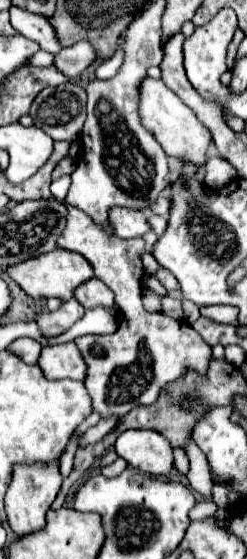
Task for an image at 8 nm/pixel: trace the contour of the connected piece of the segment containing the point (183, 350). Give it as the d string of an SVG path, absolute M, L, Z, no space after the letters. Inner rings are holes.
M73 206L67 208L67 228L63 230L57 244L65 250L83 254L91 262L95 276L113 290L115 306L121 312L119 328L113 334L87 334L75 340L87 364L85 388L93 400L93 410L97 410L103 418L113 414L123 416L137 406L151 406L157 402L161 390L167 384L183 378L187 370L207 374L213 354L211 346L201 338L201 334L197 334L197 330L193 330L183 320L175 320L165 314L149 314L141 304L141 254L145 252L143 240L123 240L113 234L105 234L101 226L93 226L93 220L85 212Z

